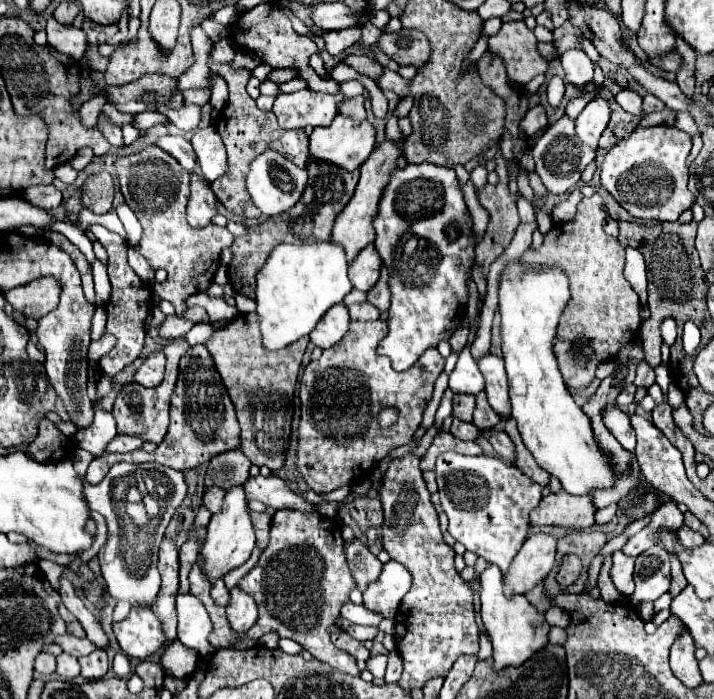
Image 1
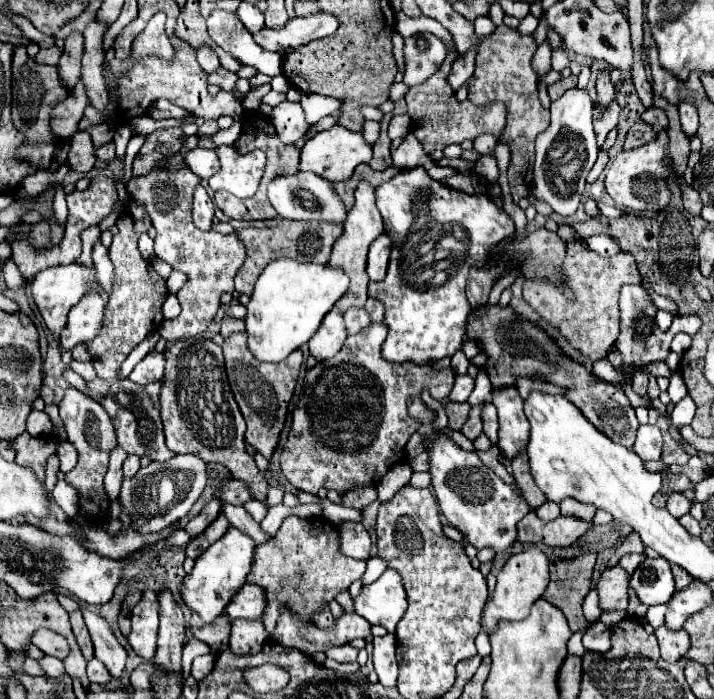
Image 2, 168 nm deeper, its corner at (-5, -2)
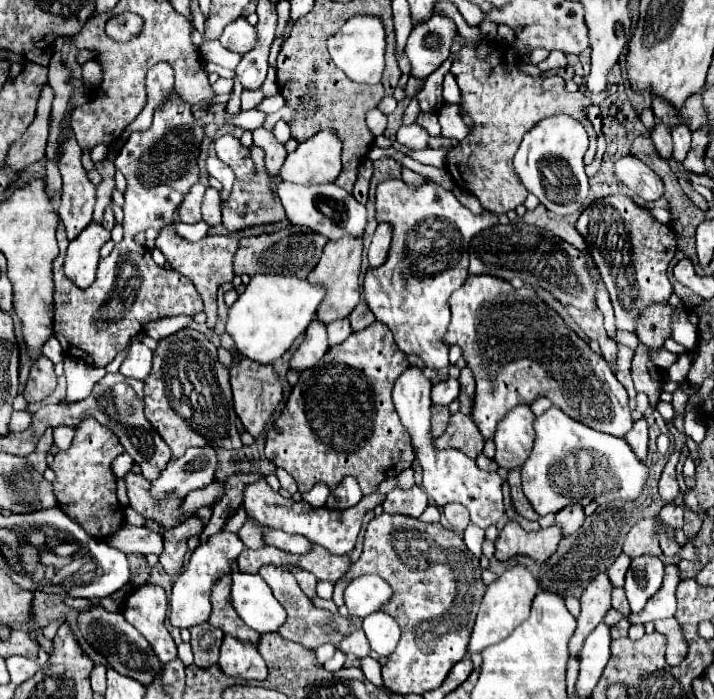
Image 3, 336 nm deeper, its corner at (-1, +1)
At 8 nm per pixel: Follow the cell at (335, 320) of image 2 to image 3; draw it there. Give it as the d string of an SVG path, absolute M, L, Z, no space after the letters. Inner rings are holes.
M312 321L310 329L306 329L302 345L294 351L292 359L288 361L288 367L292 371L304 371L314 367L322 355L328 351L328 335L326 325L320 321Z

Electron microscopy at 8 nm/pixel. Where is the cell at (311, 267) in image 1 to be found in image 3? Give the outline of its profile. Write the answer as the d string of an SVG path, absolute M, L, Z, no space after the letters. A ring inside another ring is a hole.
M284 275L252 277L250 283L246 285L246 291L228 309L226 333L234 339L236 349L244 357L262 365L272 363L280 359L290 349L294 339L306 331L322 299L324 287L310 285L306 279Z

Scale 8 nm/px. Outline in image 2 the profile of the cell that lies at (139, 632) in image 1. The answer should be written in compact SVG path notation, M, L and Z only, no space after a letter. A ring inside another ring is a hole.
M154 590L142 592L142 598L134 606L130 620L132 620L132 632L128 634L128 644L140 658L152 660L158 636L158 600Z

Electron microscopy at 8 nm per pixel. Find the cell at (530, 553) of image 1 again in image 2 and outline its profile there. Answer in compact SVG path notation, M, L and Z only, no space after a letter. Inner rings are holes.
M530 546L528 550L510 556L510 560L504 564L504 568L498 574L494 598L486 604L484 614L482 614L484 630L488 634L496 628L498 620L522 620L524 616L528 616L532 602L542 596L542 592L546 590L546 586L550 582L548 568L550 568L548 556L540 548L536 548L536 546Z

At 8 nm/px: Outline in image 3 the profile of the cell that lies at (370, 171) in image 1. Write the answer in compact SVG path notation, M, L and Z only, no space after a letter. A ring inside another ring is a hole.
M344 237L340 241L326 243L318 265L308 275L310 283L322 283L322 287L326 289L326 297L322 299L322 305L318 307L318 313L316 313L318 321L332 323L336 319L344 319L360 303L360 285L358 285L360 261L362 261L362 239Z

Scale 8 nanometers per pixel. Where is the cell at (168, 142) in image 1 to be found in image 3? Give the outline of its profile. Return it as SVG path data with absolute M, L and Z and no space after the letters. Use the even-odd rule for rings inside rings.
M214 153L208 157L208 161L206 161L206 167L208 167L208 173L210 173L210 177L214 177L214 179L218 179L220 183L222 183L223 190L220 192L220 199L226 200L230 196L230 189L232 189L232 185L234 185L234 171L224 163L224 161L220 161Z

